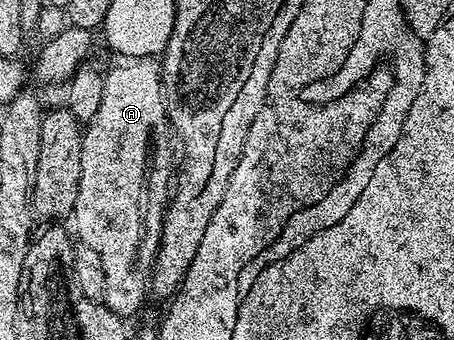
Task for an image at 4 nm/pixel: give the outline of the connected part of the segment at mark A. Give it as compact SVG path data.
M140 58L135 62L124 62L121 68L107 69L104 85L102 86L102 103L98 105L98 114L94 114L92 119L87 121L82 132L82 178L78 182L78 198L76 199L76 210L74 221L76 220L76 232L79 243L90 246L102 258L102 271L106 274L106 290L104 291L103 303L115 316L129 318L144 302L149 295L148 283L152 277L152 263L156 261L156 255L160 249L160 235L162 234L162 222L164 221L164 211L168 209L170 193L174 187L174 156L168 153L166 145L160 141L160 135L166 132L166 101L164 99L164 88L160 84L160 65L155 59Z

